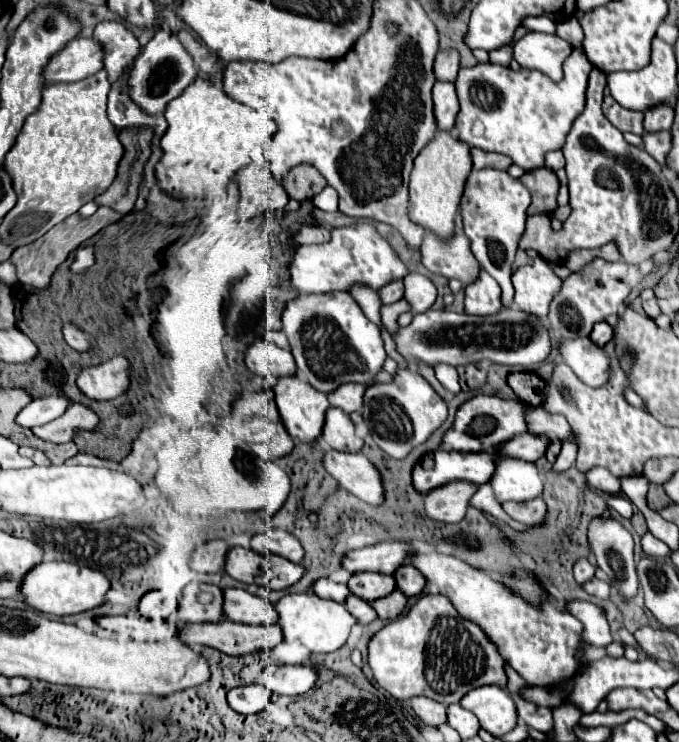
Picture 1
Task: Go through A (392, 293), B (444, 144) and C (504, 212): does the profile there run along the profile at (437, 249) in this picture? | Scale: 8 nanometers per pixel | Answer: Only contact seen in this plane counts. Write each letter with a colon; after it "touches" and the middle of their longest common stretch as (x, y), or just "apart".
A: apart
B: touches (438, 238)
C: touches (470, 250)

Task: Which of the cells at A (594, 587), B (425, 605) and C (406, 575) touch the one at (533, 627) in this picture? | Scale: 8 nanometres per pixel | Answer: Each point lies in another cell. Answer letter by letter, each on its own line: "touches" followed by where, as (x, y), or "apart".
A: apart
B: touches (478, 625)
C: touches (416, 568)

